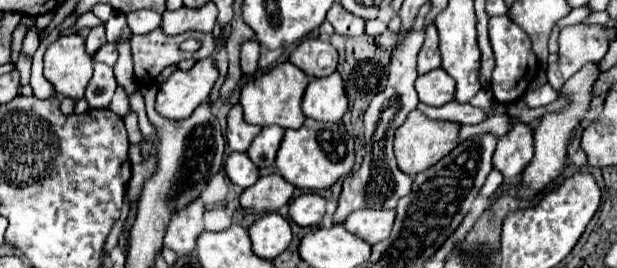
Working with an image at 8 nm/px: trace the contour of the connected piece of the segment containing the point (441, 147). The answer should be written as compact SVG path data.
M418 110L410 112L406 122L396 130L394 134L394 154L398 168L414 178L418 172L434 166L438 160L442 160L454 146L458 144L458 124L454 122L442 122L442 120L430 120Z

